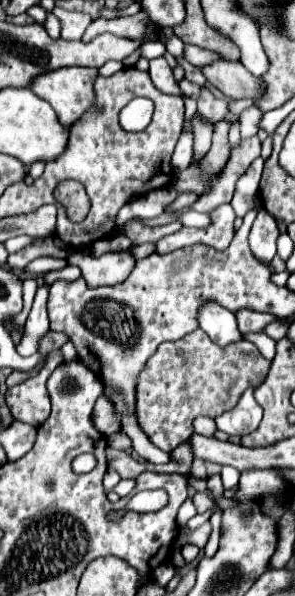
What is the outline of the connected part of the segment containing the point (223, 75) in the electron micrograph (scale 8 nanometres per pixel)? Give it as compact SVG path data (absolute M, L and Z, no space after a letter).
M215 61L201 69L211 85L221 89L231 99L257 99L265 93L259 77L253 77L241 61Z

